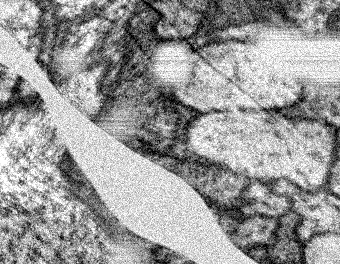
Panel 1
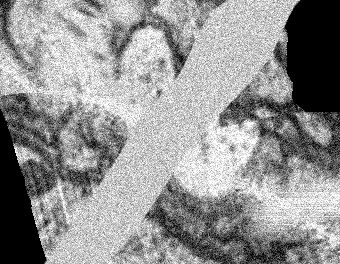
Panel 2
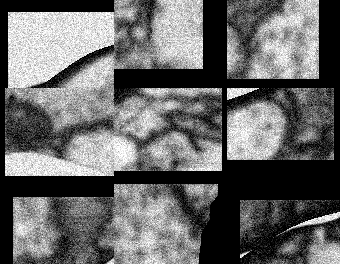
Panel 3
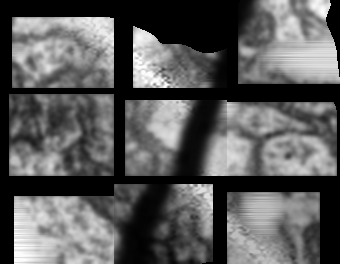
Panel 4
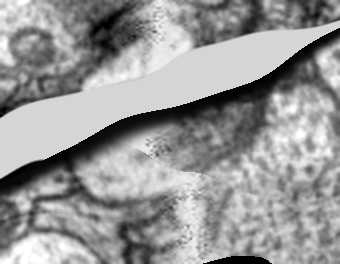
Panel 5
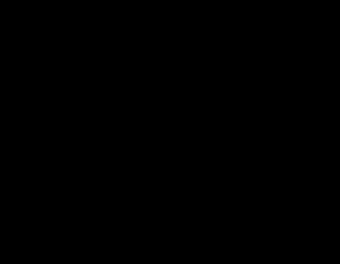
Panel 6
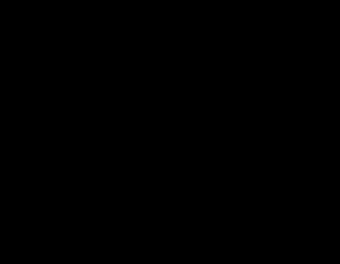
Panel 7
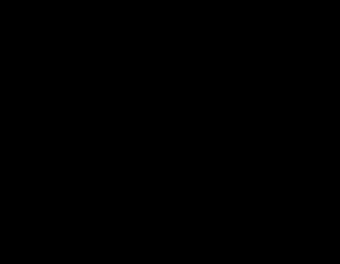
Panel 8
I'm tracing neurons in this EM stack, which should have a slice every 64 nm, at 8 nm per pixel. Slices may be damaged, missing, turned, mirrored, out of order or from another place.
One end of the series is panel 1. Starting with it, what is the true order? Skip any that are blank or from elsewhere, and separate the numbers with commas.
1, 4, 5, 2, 3

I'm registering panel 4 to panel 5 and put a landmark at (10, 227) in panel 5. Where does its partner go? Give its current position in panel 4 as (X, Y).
(309, 259)

